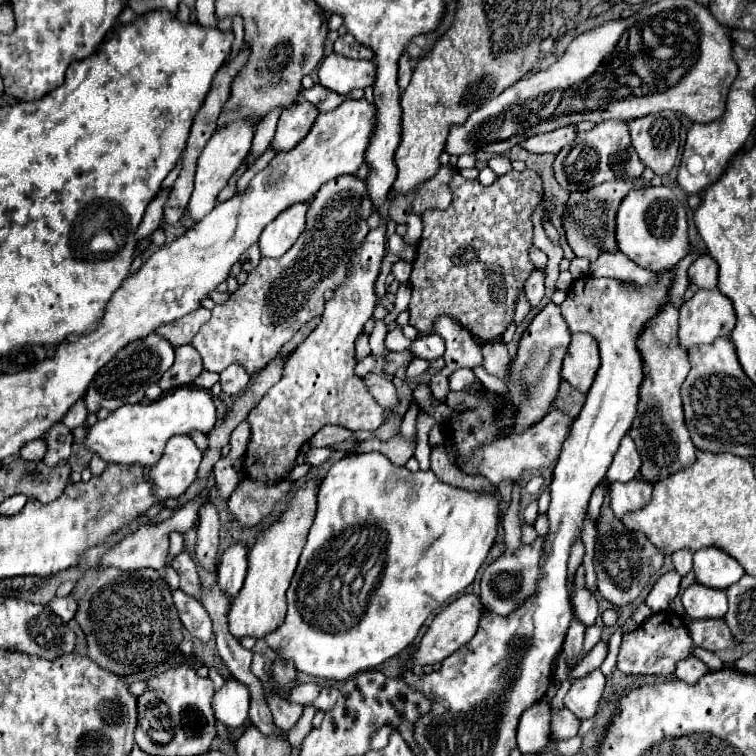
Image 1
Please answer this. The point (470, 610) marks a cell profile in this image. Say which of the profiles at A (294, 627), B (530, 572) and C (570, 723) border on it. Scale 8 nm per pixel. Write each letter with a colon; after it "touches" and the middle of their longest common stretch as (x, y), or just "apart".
A: touches (450, 599)
B: touches (482, 603)
C: apart

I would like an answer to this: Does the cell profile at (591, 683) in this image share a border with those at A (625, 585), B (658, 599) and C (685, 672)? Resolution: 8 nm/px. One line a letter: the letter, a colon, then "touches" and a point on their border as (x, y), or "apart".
A: apart
B: apart
C: apart

